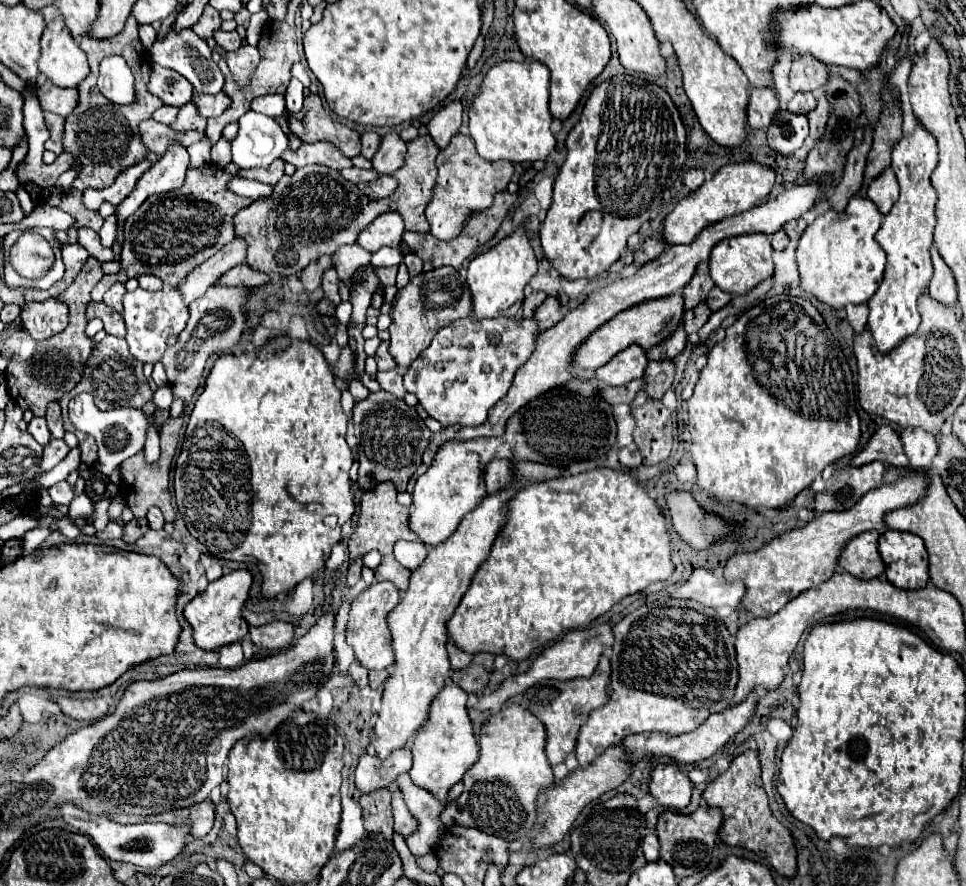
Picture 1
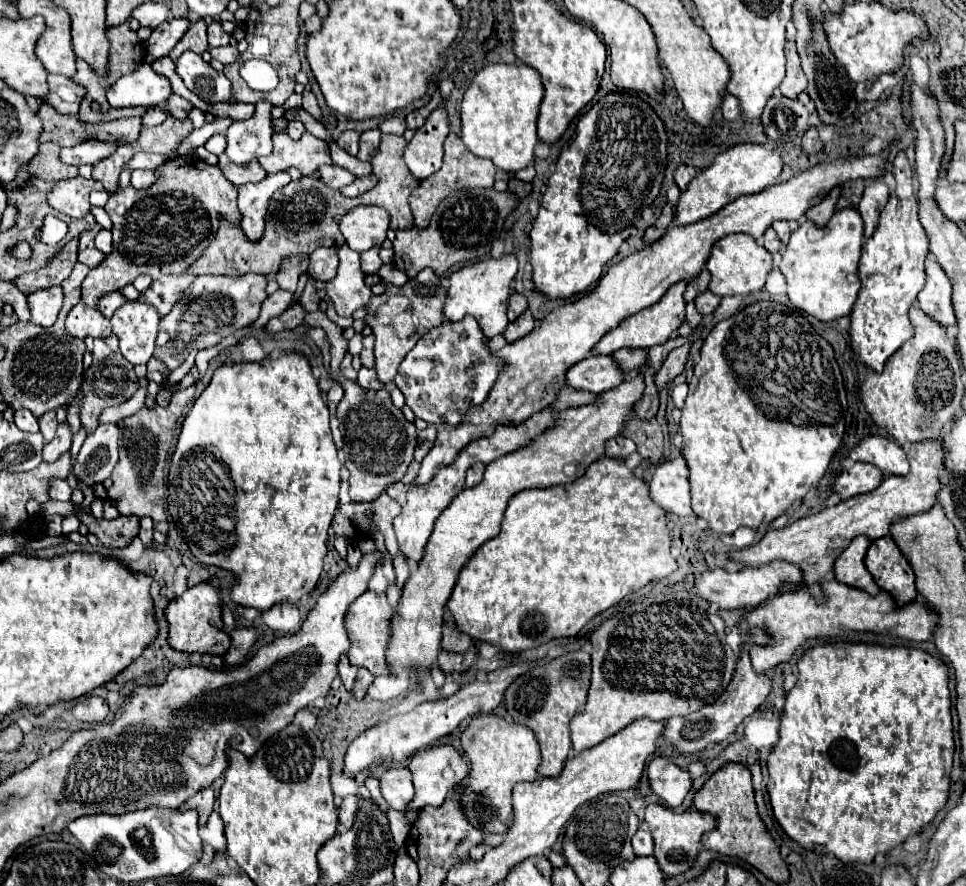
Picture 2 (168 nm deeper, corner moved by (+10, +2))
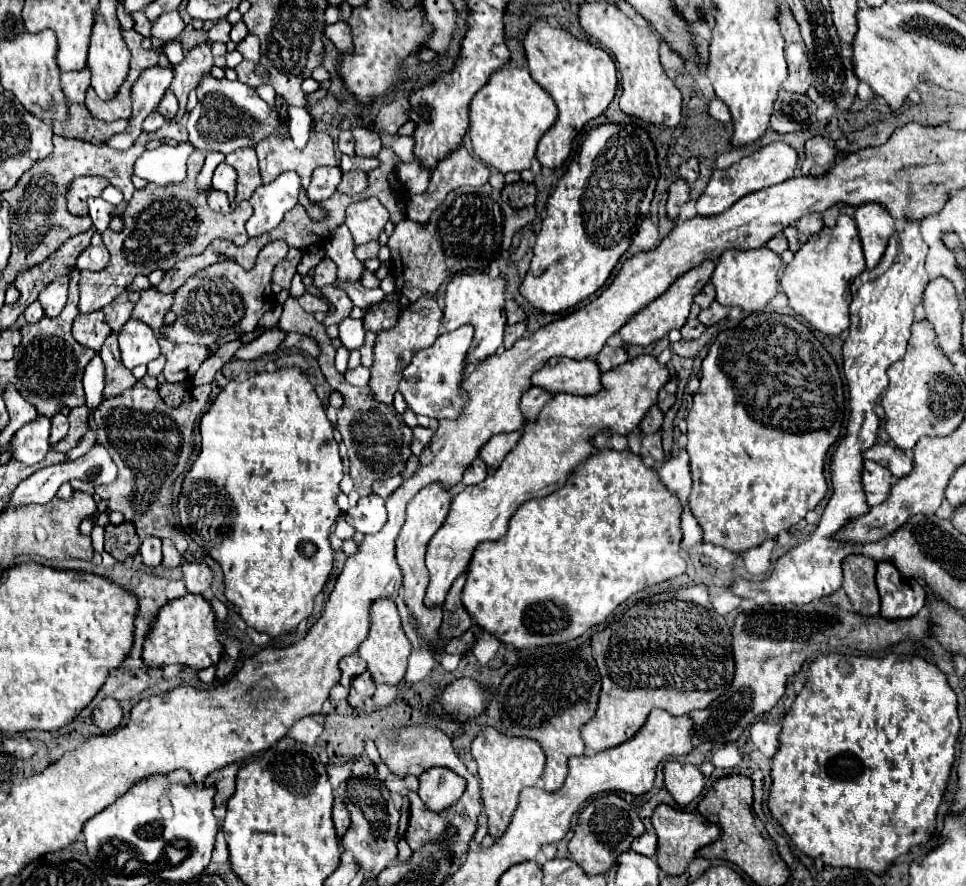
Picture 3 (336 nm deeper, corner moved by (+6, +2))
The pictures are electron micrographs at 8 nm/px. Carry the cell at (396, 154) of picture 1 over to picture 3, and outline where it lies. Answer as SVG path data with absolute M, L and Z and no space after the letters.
M356 127L352 129L354 139L356 139L356 155L358 157L376 157L378 151L382 149L380 135L368 127Z

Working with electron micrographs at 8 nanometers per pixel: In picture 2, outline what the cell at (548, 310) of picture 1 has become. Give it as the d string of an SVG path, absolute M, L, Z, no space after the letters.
M526 309L516 321L512 321L512 323L508 323L508 327L506 327L506 331L504 331L504 337L506 337L506 341L508 343L512 343L512 341L516 341L516 339L520 339L520 337L524 337L524 335L528 335L532 329L534 329L534 317L532 317L532 313Z

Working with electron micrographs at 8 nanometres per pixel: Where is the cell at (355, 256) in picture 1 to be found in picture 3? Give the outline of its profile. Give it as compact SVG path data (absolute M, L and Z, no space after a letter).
M324 257L316 267L314 267L314 283L318 287L330 285L336 281L336 263L328 257Z

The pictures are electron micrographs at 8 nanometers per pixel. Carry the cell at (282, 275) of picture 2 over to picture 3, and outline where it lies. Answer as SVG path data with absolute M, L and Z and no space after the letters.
M290 247L288 255L284 257L284 261L280 261L280 263L276 265L272 281L278 283L282 289L290 289L290 281L292 281L292 277L296 275L296 267L298 267L300 259L302 259L302 251L296 249L296 247Z

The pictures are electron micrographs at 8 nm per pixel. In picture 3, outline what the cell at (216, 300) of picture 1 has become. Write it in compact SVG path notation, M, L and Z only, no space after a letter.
M272 241L260 251L252 271L244 271L236 261L220 261L192 275L176 291L172 305L172 311L176 313L176 321L172 325L164 325L160 329L160 335L164 335L168 341L178 345L198 343L208 347L224 335L254 331L258 319L274 305L274 293L270 289L272 271L276 263L284 259L286 253L288 253L288 245L284 241Z

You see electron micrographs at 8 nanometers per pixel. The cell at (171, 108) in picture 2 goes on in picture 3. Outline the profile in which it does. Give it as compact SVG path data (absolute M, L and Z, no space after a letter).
M168 89L166 95L164 95L164 99L160 101L160 105L158 105L156 109L158 109L158 113L164 115L166 119L176 117L176 113L178 113L178 101L176 101L176 95Z

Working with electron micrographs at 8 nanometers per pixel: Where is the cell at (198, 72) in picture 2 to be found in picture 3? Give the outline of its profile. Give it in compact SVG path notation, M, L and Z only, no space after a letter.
M206 73L200 79L200 85L196 89L200 107L196 107L186 123L186 129L190 133L190 143L200 149L212 149L212 151L222 151L232 153L240 147L252 147L258 141L262 141L268 135L274 135L276 129L280 127L280 117L278 111L270 105L266 105L258 93L240 83L240 81L228 81L216 79L214 75Z

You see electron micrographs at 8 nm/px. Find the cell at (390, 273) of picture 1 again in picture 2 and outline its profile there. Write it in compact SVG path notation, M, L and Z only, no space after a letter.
M374 247L374 249L368 249L368 251L360 253L362 269L364 269L366 275L368 275L368 273L378 273L378 269L380 269L380 265L382 265L382 261L380 261L380 257L378 257L378 251L380 251L380 247Z

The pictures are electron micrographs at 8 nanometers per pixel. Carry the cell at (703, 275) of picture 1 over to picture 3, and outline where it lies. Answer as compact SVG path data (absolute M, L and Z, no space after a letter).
M706 283L704 289L694 297L694 303L700 305L702 309L706 309L712 301L714 301L714 285L712 283Z

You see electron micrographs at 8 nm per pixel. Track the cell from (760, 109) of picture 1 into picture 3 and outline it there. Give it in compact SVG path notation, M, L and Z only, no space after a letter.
M714 99L714 101L710 101L710 115L714 117L714 119L718 119L718 121L722 121L722 123L728 123L730 121L730 113L728 113L728 107L724 105L724 101L720 101L720 99Z

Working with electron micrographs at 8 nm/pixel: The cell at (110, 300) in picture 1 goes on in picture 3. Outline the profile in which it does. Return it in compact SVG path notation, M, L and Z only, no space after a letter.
M116 299L110 305L106 305L102 311L112 331L120 331L120 327L130 319L132 309L134 309L134 303L130 303L128 299Z

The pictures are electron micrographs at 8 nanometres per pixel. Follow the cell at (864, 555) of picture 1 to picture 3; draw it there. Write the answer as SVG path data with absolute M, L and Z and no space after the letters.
M852 553L842 561L844 581L842 587L852 601L852 607L860 615L876 615L880 611L880 595L874 583L876 561L872 557L864 557L862 553Z

